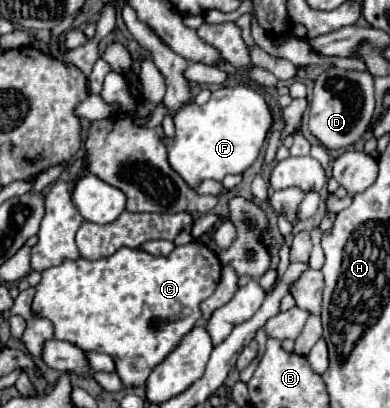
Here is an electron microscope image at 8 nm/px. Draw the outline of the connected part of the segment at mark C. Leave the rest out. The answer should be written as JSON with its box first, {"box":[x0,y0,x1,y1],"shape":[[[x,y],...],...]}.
{"box":[33,242,221,388],"shape":[[[191,242],[185,246],[175,246],[169,256],[151,256],[149,252],[135,248],[119,248],[113,256],[99,260],[63,260],[59,266],[41,272],[41,282],[37,284],[37,294],[33,300],[33,314],[53,322],[55,338],[71,342],[81,350],[93,350],[109,354],[115,360],[119,378],[127,388],[145,386],[151,370],[179,344],[179,340],[201,320],[199,304],[209,298],[221,276],[221,262],[201,242]]]}

